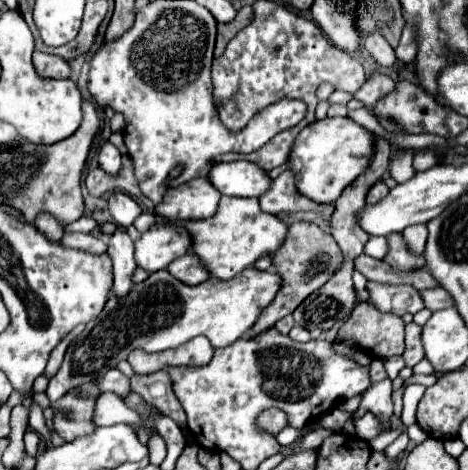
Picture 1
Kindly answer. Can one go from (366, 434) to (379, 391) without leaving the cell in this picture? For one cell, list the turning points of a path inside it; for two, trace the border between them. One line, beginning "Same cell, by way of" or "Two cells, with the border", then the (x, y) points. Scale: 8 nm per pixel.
Two cells, with the border (354, 419), (362, 418), (368, 413), (371, 413), (372, 415), (377, 416), (377, 418), (380, 419), (380, 421), (382, 421), (383, 427)

